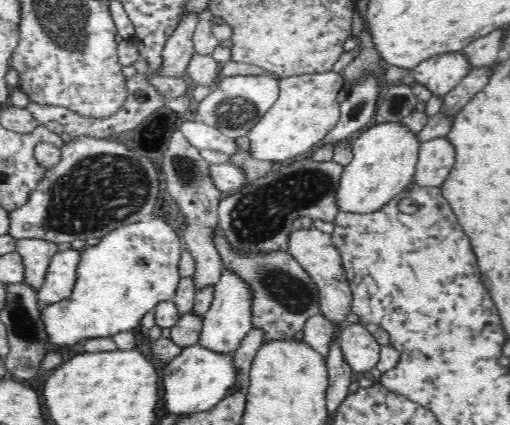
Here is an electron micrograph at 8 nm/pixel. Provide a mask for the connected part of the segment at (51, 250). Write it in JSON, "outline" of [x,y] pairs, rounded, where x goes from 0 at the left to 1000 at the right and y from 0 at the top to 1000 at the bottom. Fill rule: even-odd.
{"outline":[[[35,562],[31,593],[41,600],[47,624],[47,661],[69,689],[82,678],[90,633],[102,605],[114,593],[112,574],[86,562]]]}

